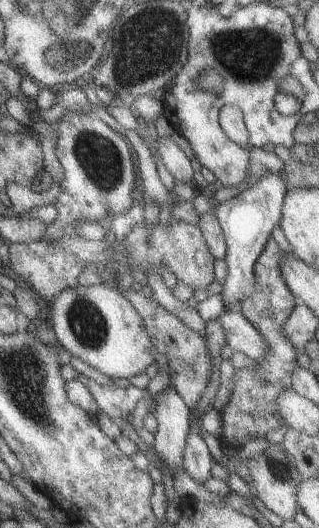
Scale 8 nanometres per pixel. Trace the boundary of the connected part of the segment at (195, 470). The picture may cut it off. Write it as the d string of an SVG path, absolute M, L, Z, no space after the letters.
M189 431L184 439L180 467L195 483L201 484L209 479L211 456L198 431Z

